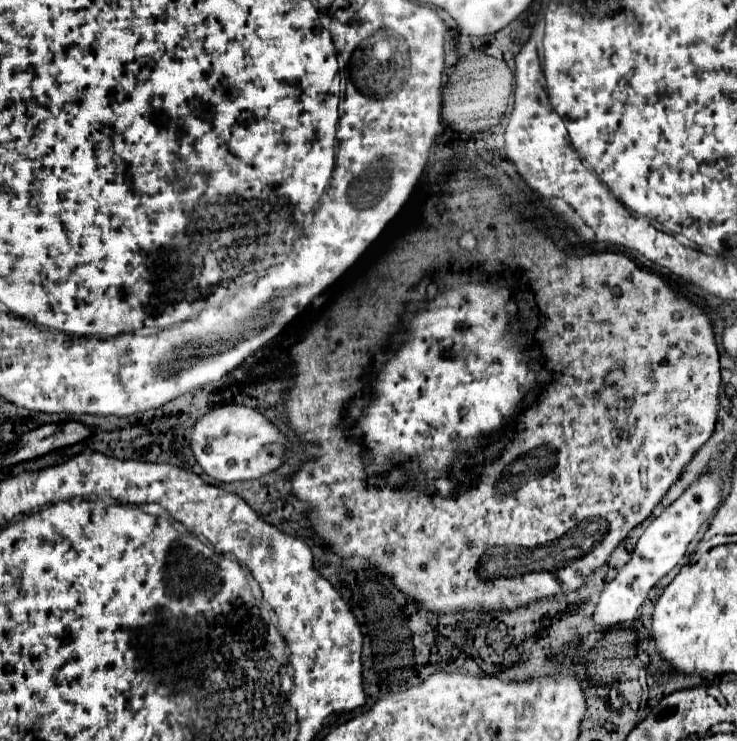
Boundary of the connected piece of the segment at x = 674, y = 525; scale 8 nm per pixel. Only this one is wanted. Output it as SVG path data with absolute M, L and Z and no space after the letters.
M714 467L714 471L708 471L700 475L670 507L666 507L642 533L642 537L636 543L636 549L632 553L632 559L618 571L618 575L606 583L606 587L600 593L598 605L594 609L592 621L600 629L610 629L610 627L620 627L628 621L636 619L636 613L644 599L648 597L648 591L666 575L670 573L680 559L686 553L688 543L696 537L700 525L714 513L714 509L720 503L720 471Z

